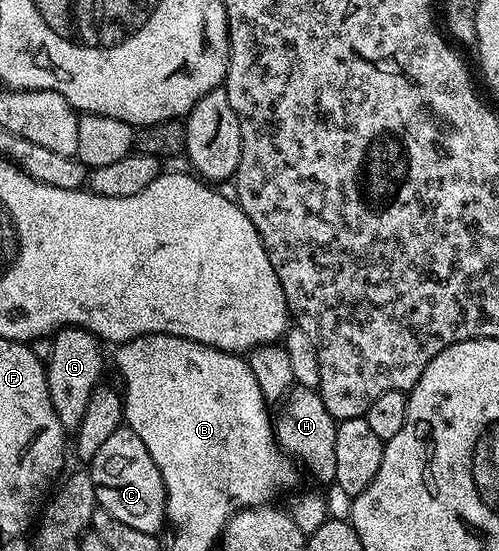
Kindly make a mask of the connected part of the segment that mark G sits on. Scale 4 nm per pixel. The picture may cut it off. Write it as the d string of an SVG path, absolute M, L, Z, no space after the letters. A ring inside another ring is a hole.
M75 327L60 330L52 337L52 342L54 351L50 351L50 359L46 362L50 403L54 407L54 415L58 415L65 430L76 431L82 423L82 415L86 415L90 395L96 390L96 386L101 384L105 346L100 338L90 331Z

